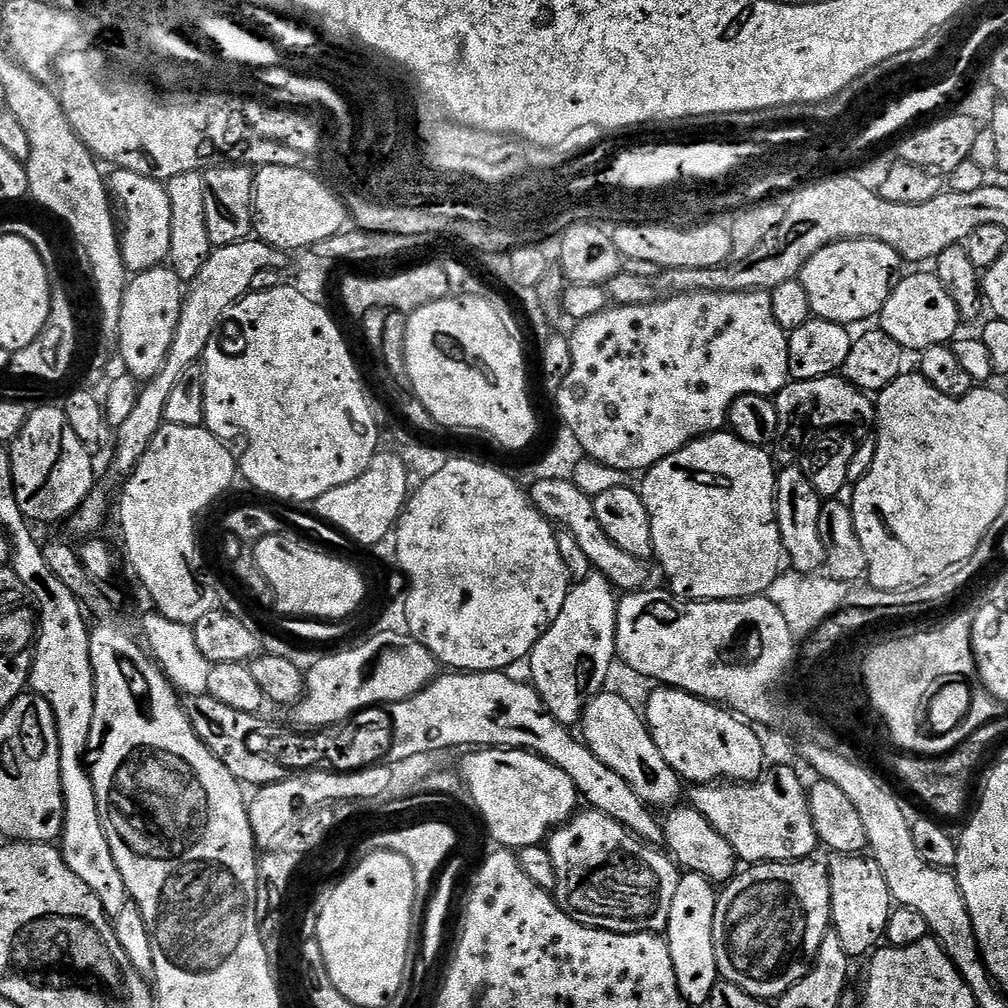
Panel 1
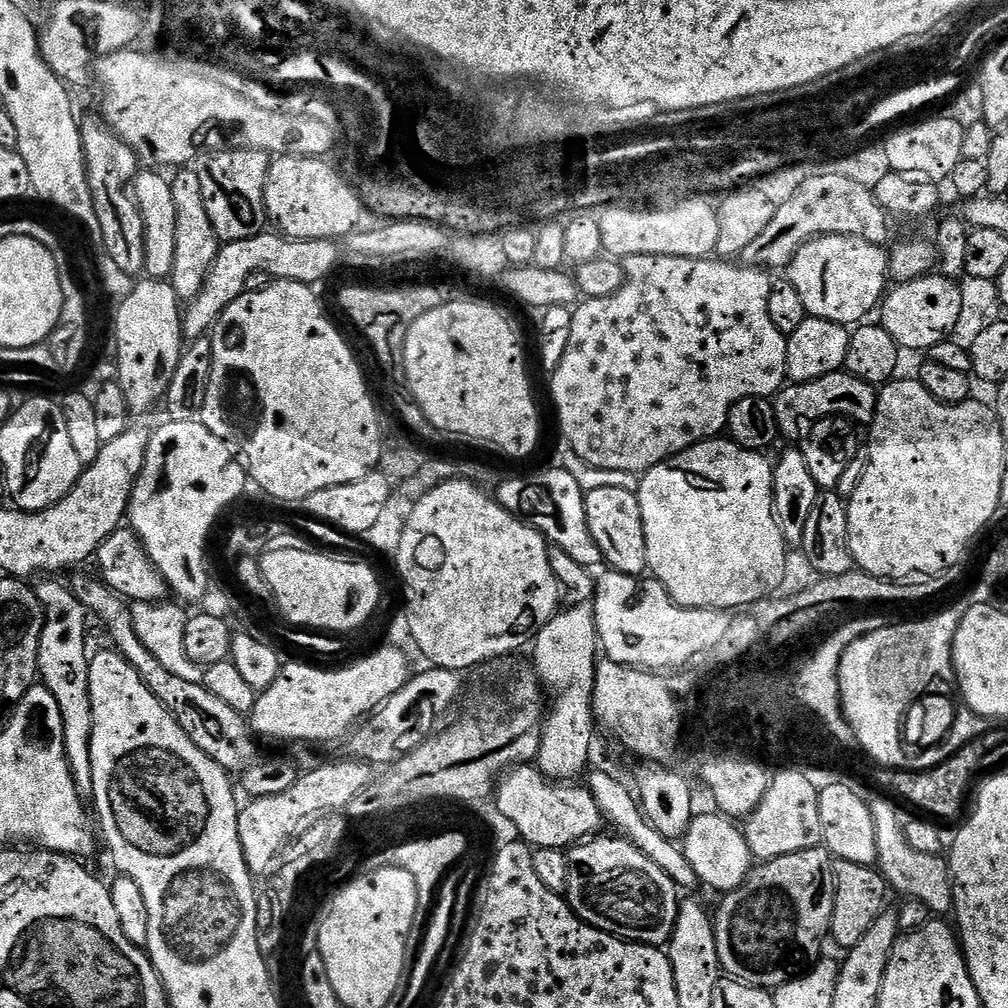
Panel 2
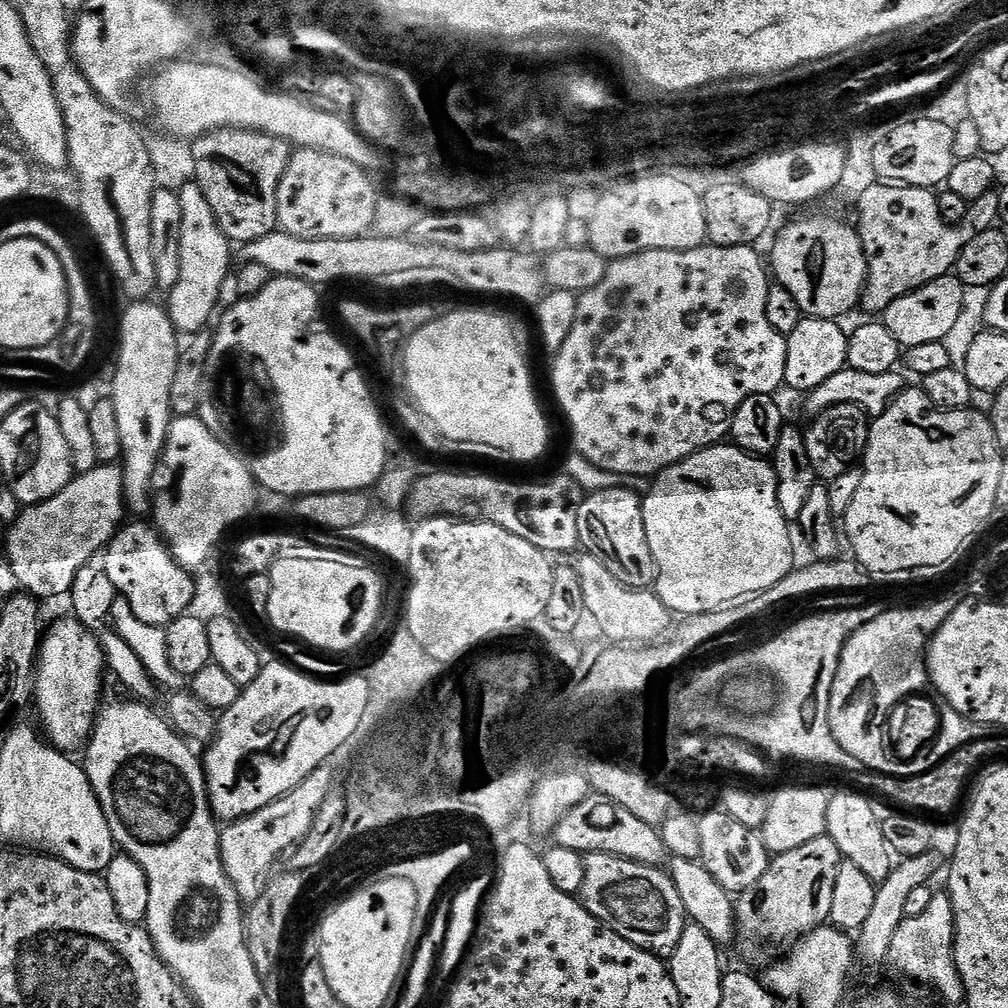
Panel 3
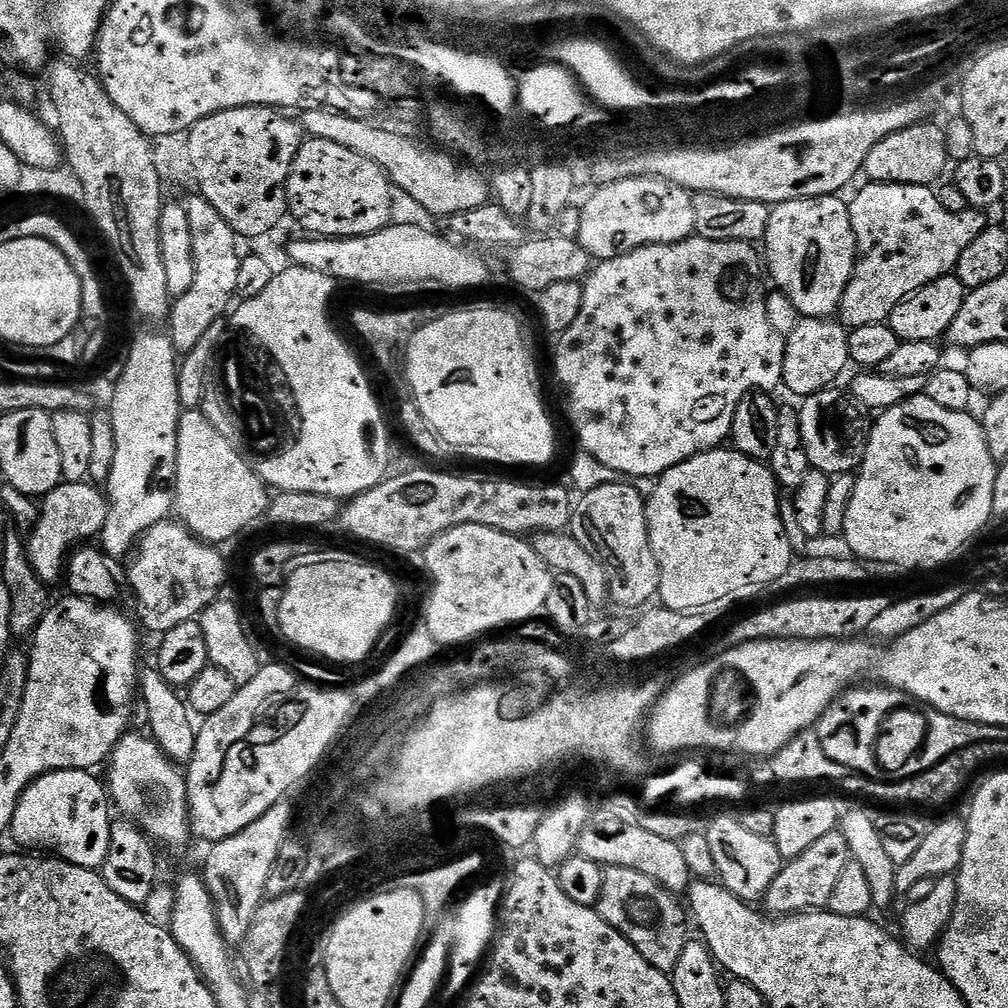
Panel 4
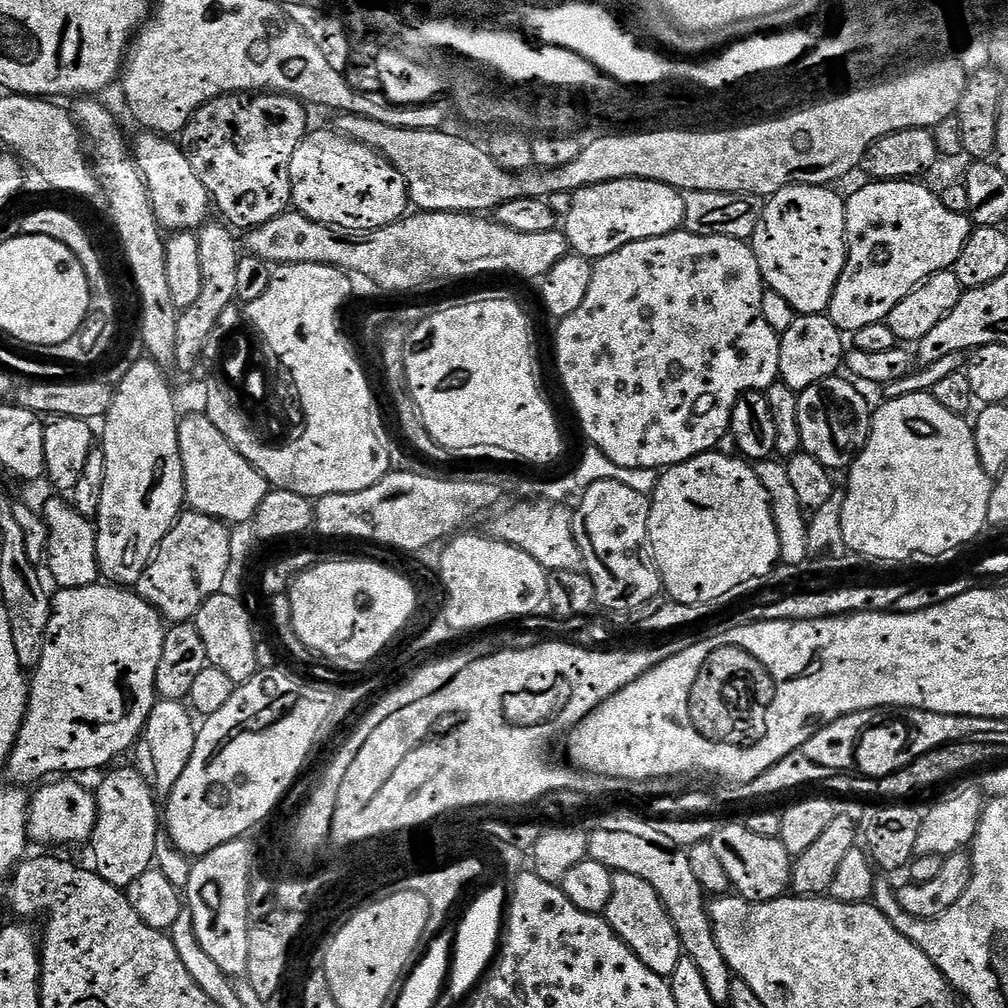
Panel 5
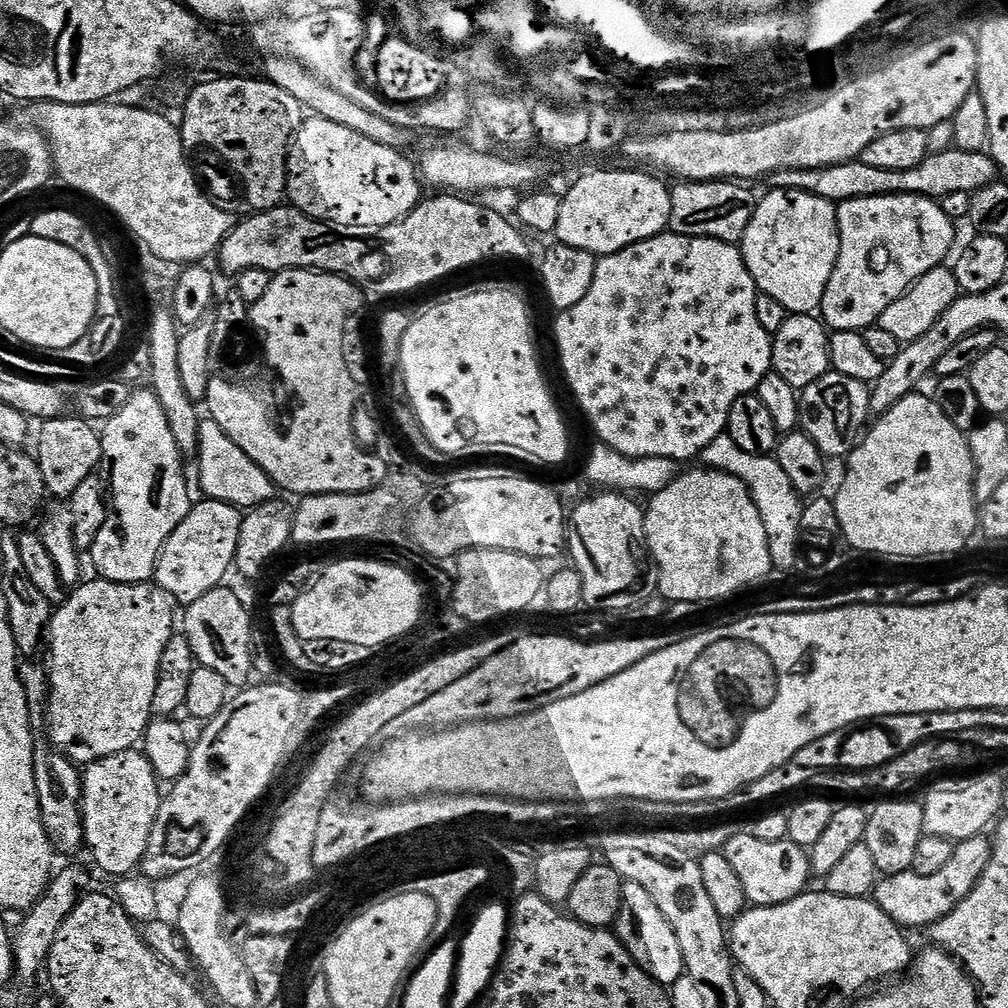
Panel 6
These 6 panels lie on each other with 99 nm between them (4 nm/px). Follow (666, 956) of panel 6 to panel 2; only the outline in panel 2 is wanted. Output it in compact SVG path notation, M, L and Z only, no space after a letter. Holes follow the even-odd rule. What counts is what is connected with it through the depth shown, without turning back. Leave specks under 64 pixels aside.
M597 834L567 849L570 866L570 886L566 893L568 905L579 920L585 920L590 926L609 932L612 936L630 940L634 944L667 945L672 939L681 902L675 882L662 869L654 866L654 862L650 862L650 858L646 858L646 854L642 854L642 850L634 847L629 840L619 835L604 835Z

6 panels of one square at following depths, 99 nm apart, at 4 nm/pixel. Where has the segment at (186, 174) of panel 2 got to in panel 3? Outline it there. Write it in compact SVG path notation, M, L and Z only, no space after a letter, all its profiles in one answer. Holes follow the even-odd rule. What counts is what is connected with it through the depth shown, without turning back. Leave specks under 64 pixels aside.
M193 182L184 185L179 193L178 202L182 209L182 243L178 250L182 270L178 270L178 282L174 282L174 286L166 293L166 311L177 333L195 334L213 323L221 307L220 295L224 292L224 283L227 280L229 283L234 272L234 244L222 230L222 226L218 226L218 218L214 218L214 210L210 202L206 202L206 194L202 194L200 184Z

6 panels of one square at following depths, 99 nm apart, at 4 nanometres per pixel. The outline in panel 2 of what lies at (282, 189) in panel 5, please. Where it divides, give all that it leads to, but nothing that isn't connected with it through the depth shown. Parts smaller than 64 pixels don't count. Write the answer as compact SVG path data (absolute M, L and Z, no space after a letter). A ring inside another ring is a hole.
M238 149L209 153L196 160L194 167L202 181L202 198L206 201L206 214L214 222L214 230L224 244L254 238L265 231L269 223L264 195L270 156L254 149Z

